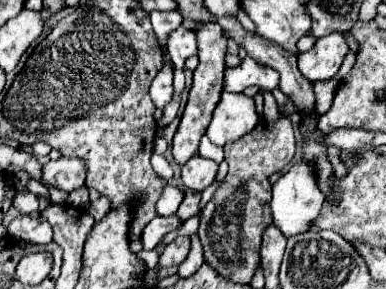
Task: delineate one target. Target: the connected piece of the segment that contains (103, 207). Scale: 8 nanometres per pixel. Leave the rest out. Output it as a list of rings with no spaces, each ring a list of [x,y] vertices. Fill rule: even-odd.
[[[100,197],[98,201],[94,201],[94,203],[90,205],[90,215],[92,215],[96,221],[100,221],[108,211],[110,211],[110,201],[108,201],[106,197]]]

